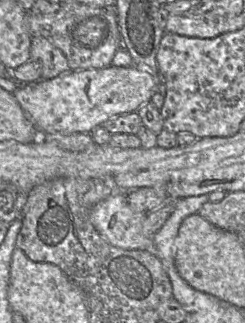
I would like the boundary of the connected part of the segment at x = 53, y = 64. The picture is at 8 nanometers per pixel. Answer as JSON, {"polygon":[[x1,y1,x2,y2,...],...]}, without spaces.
{"polygon":[[33,37,30,61,41,66,41,79,48,80,70,71,64,53,44,37]]}

